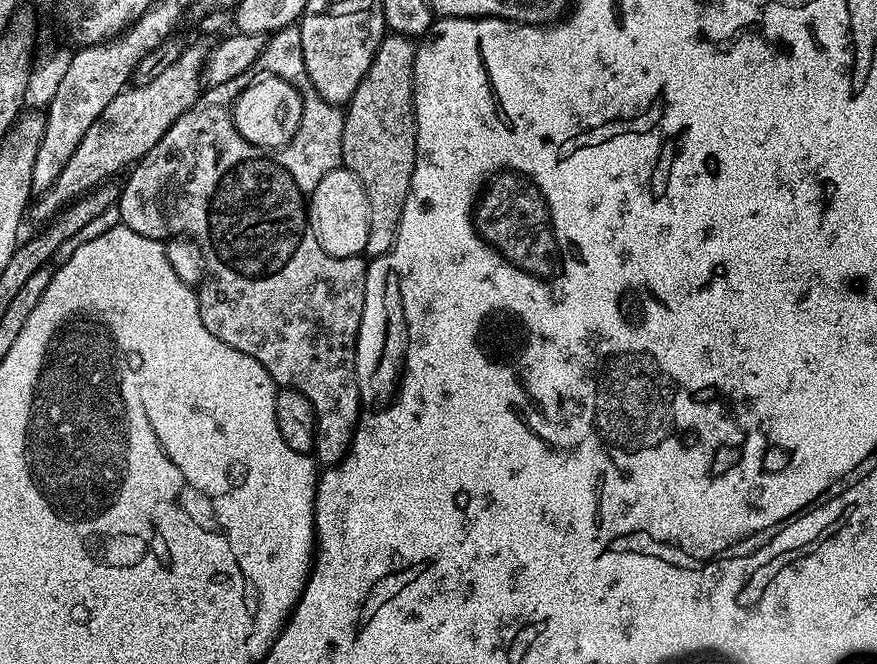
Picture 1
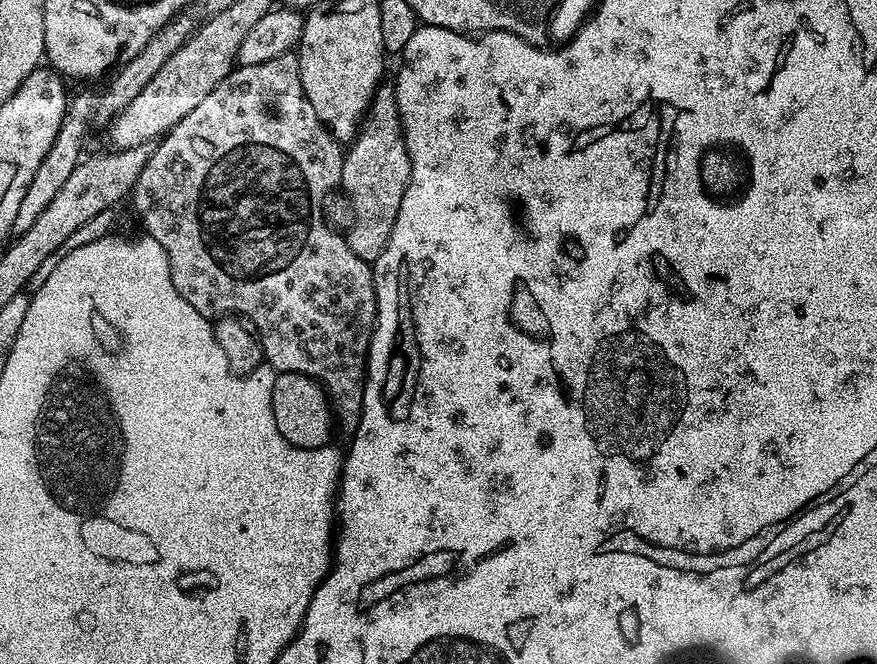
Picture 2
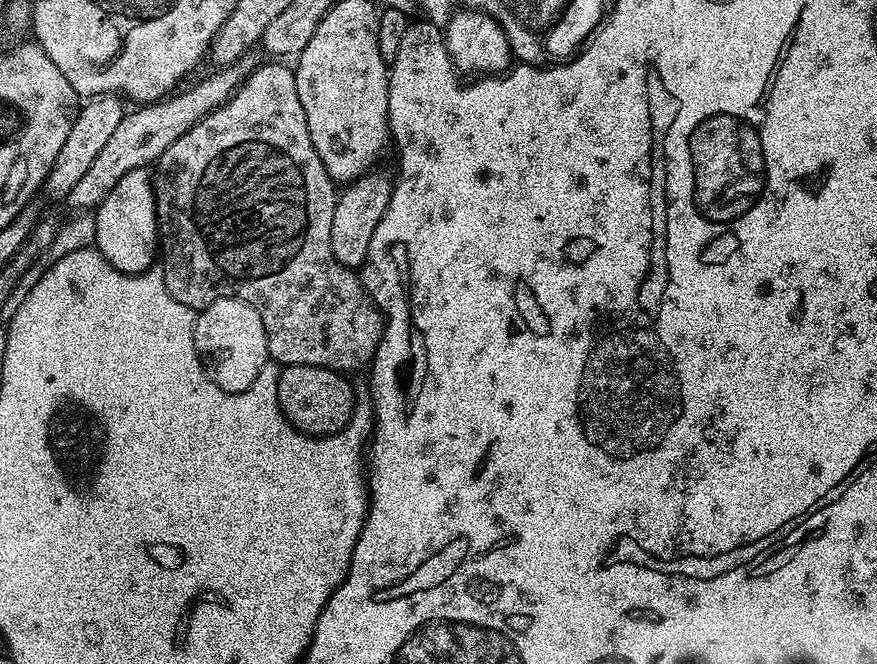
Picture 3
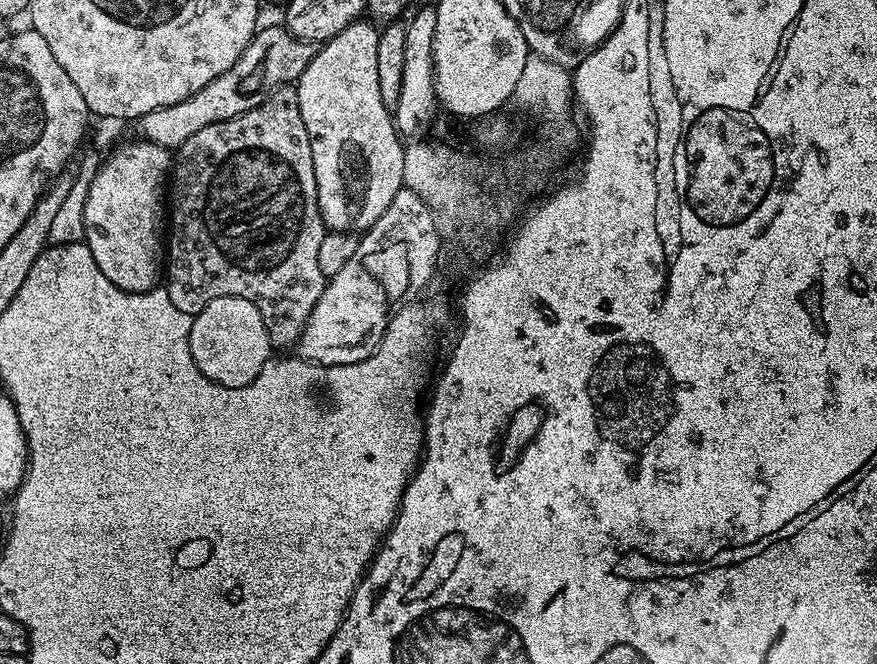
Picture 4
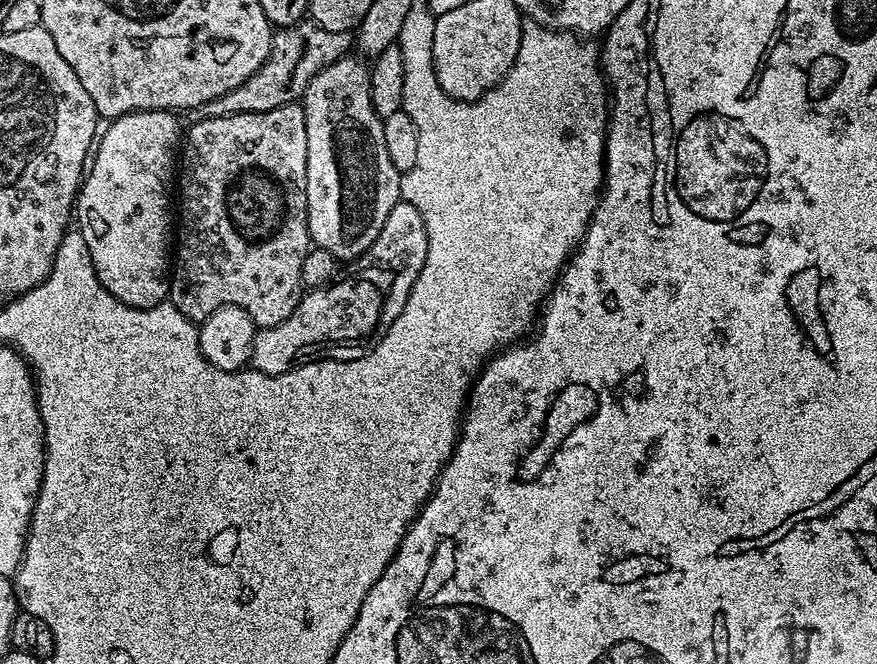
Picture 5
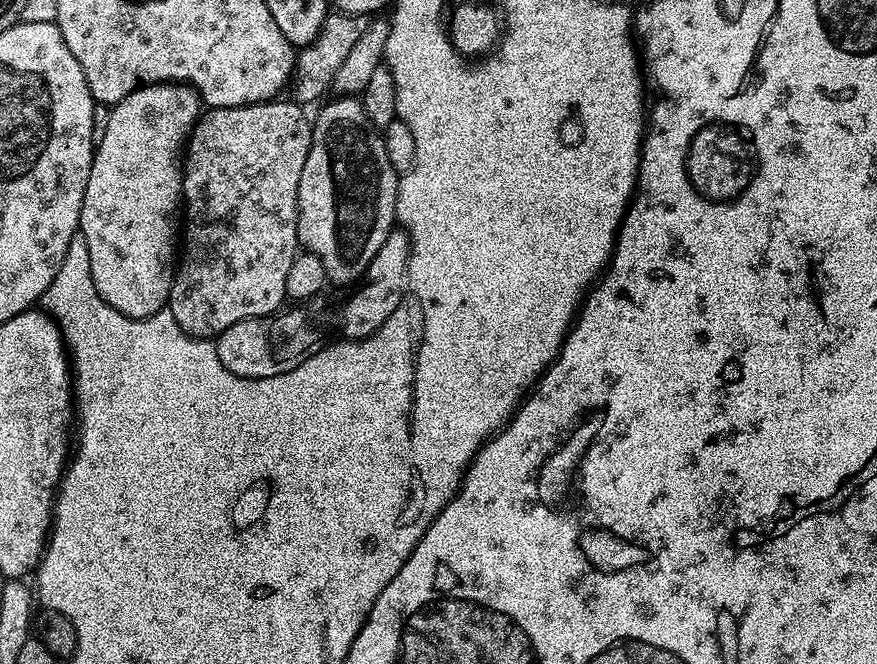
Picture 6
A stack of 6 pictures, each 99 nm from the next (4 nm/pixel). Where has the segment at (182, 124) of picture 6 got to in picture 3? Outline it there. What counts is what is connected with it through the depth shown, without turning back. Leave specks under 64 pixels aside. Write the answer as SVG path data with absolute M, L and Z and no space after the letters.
M135 168L122 178L118 186L106 194L106 198L94 209L96 239L94 247L114 266L131 276L153 267L158 256L158 229L156 227L156 190L154 176L148 168Z

